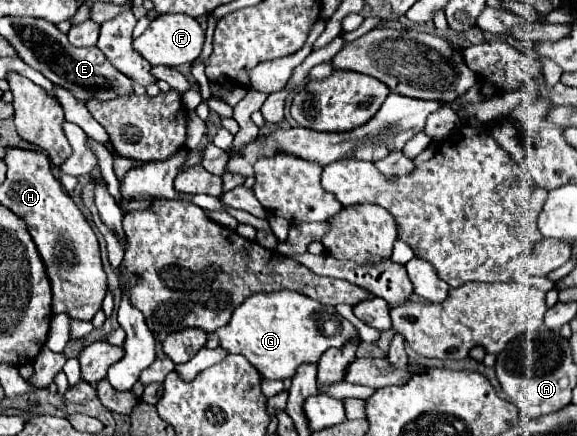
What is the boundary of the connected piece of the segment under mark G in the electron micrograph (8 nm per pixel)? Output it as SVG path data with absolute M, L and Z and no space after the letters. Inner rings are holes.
M296 291L256 293L234 309L226 327L216 331L220 345L228 353L244 355L264 379L292 379L294 371L302 363L318 363L324 351L330 347L342 347L346 343L360 345L358 329L336 313L334 307L322 305Z

